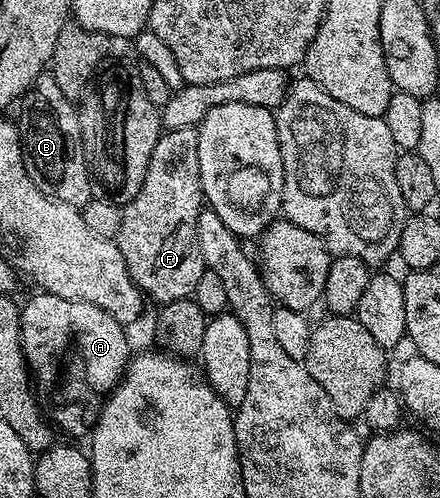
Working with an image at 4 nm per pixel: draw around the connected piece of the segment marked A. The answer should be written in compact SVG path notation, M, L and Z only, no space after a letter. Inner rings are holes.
M43 291L36 295L20 305L21 349L26 365L36 391L46 405L53 407L52 423L69 436L86 435L103 398L121 383L129 367L131 351L126 329L91 302L59 298Z

